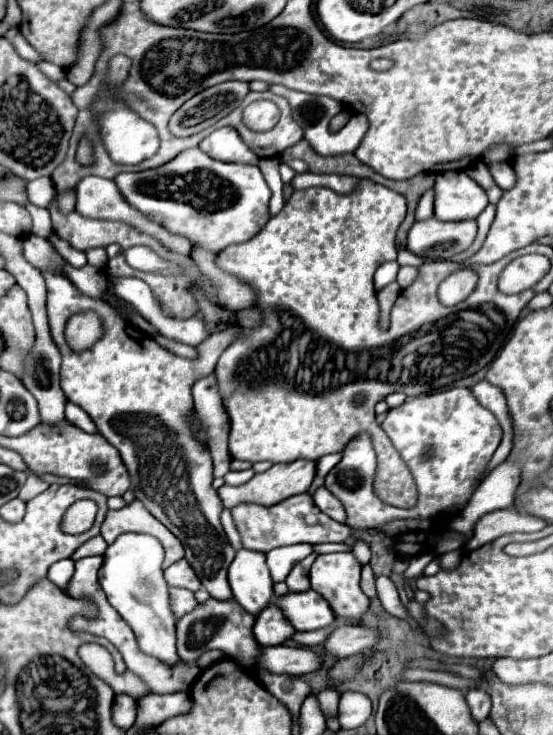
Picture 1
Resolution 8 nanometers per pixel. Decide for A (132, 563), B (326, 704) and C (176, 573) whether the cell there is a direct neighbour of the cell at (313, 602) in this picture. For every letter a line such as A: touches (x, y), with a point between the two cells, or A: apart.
A: apart
B: apart
C: apart

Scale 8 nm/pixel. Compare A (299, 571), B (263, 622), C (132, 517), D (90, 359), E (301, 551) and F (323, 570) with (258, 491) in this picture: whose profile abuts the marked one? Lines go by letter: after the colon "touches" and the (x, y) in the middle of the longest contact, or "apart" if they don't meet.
A: apart
B: apart
C: apart
D: touches (220, 499)
E: apart
F: apart

